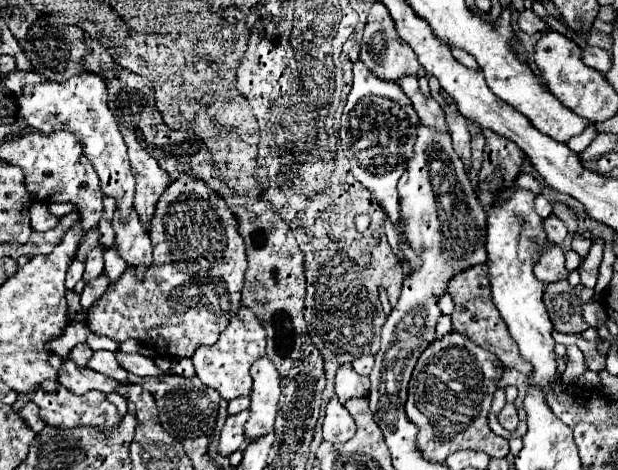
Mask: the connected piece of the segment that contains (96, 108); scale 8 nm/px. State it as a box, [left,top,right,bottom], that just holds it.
[18,74,134,222]

